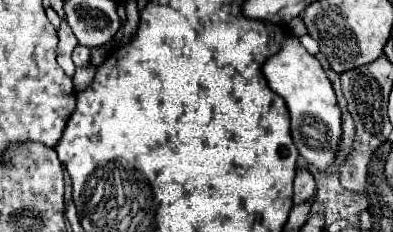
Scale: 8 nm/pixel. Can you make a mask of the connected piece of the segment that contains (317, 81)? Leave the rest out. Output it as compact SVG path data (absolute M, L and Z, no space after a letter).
M290 38L284 42L278 54L266 60L262 72L268 80L268 86L286 100L292 118L292 140L300 156L308 164L318 168L318 172L328 172L338 160L342 142L342 112L338 108L338 98L324 68L312 54L302 48L296 38Z

